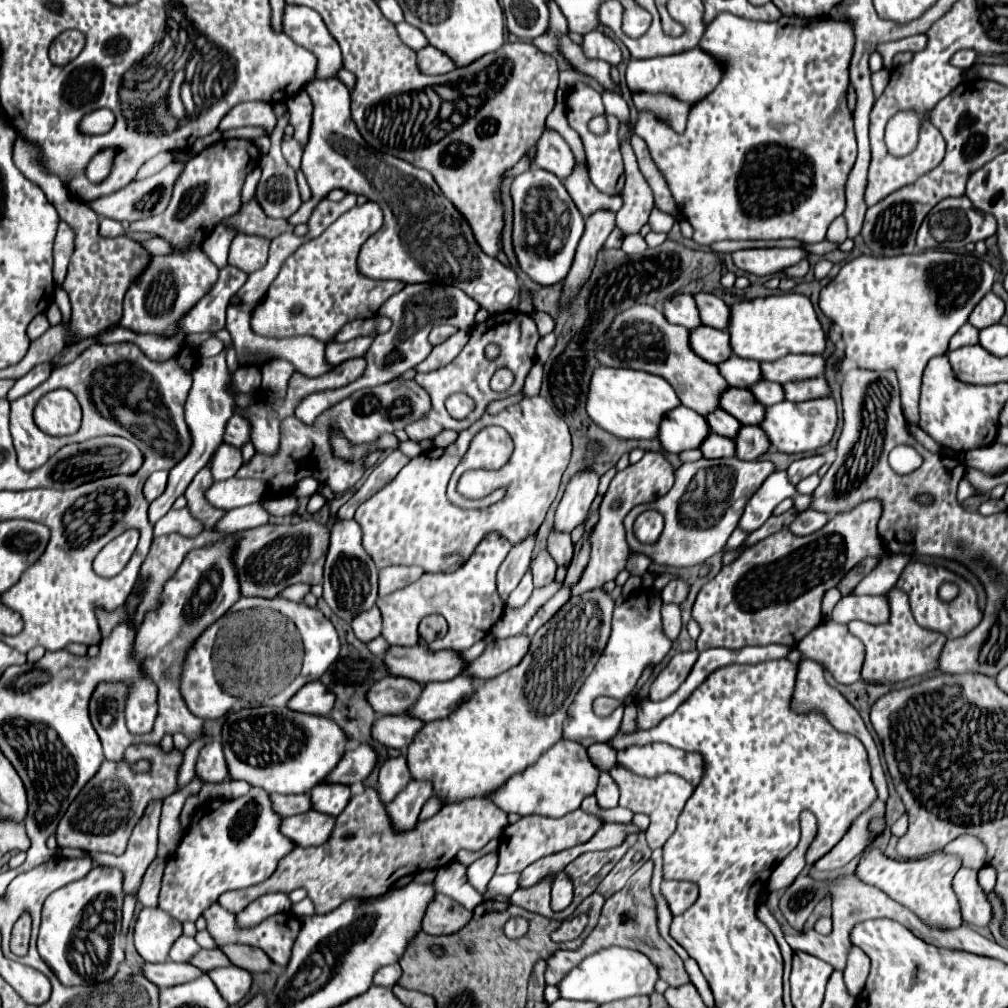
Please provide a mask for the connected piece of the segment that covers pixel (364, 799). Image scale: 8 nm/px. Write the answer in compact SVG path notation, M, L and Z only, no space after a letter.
M366 788L364 794L352 796L344 812L336 818L336 826L330 838L316 848L296 846L288 856L284 856L276 872L262 884L226 892L218 898L222 908L238 914L250 902L258 900L270 892L290 894L296 888L304 888L308 898L316 906L316 914L326 914L338 908L346 900L372 900L390 890L390 886L408 874L432 868L438 870L454 862L458 850L478 852L488 840L500 838L502 830L508 826L508 814L502 812L488 798L466 800L460 804L444 806L438 816L418 822L414 830L394 836L390 830L390 820L386 808L380 804L374 788Z

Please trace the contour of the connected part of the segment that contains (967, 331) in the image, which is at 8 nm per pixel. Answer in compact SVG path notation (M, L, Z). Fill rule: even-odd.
M966 322L966 324L952 336L948 350L956 350L956 348L962 348L962 346L968 346L968 344L978 344L978 334L980 334L980 330L974 328L970 322Z

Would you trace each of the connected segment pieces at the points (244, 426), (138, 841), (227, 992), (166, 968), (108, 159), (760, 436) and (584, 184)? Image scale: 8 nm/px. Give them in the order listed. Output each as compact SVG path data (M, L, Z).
M232 416L228 420L226 426L226 434L224 434L224 442L240 448L244 442L250 440L250 432L248 432L248 422L242 416Z
M154 802L154 804L148 806L148 810L144 812L142 820L134 828L134 832L130 836L130 842L128 842L128 848L126 848L126 852L122 856L96 854L96 852L92 854L92 858L98 864L122 868L122 876L124 876L122 890L124 890L124 896L134 896L138 892L146 868L156 858L160 806L162 806L162 802Z
M228 966L228 968L216 968L210 970L208 976L216 984L218 992L228 1004L240 1002L252 986L252 974L248 970L242 970L238 966Z
M166 962L166 964L144 964L142 966L144 976L154 982L158 988L168 988L168 986L178 986L184 982L190 982L206 972L200 968L194 968L192 964L176 964L176 962Z
M106 148L106 150L98 152L98 154L90 160L90 164L88 164L88 168L86 168L88 180L94 182L94 184L104 182L104 180L110 176L112 168L114 168L114 160L116 160L118 152L120 152L118 148Z
M742 426L736 440L736 456L740 460L756 460L766 454L770 448L770 440L760 426Z
M574 164L570 176L566 176L566 180L562 180L562 182L584 218L600 208L610 208L614 212L618 212L622 208L620 196L604 196L602 192L598 192L594 188L594 184L590 182L590 176L588 176L586 164Z

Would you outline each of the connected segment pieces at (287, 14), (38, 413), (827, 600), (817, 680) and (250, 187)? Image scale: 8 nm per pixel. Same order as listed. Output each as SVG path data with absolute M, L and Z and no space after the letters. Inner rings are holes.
M284 4L282 30L296 44L310 50L318 58L318 68L314 80L336 78L344 68L342 54L336 40L330 36L318 12L298 4Z
M66 389L48 392L36 406L34 418L42 432L52 436L74 434L80 427L82 411L74 394Z
M830 588L830 590L824 594L824 598L822 598L822 616L824 616L824 620L830 618L832 606L834 606L840 598L842 598L842 594L838 592L838 588Z
M802 660L802 662L800 662L800 666L798 666L798 680L796 680L796 692L794 692L792 702L794 702L794 710L796 710L796 712L804 712L804 710L810 710L810 708L820 710L822 714L826 714L828 722L830 722L838 732L852 734L852 736L856 736L856 738L866 746L868 760L870 760L870 766L872 766L872 782L874 782L874 786L876 786L876 790L878 790L878 798L880 798L882 802L886 802L886 800L888 800L888 786L886 786L884 770L882 770L882 766L880 766L878 748L876 748L876 744L874 744L870 732L866 730L864 720L860 718L858 710L856 710L836 688L832 688L832 686L824 680L824 672L822 672L822 666L820 666L818 662L814 662L814 660Z
M254 168L254 172L246 178L244 182L244 188L242 188L242 202L248 202L252 196L254 196L254 190L256 190L256 184L260 180L260 168Z

